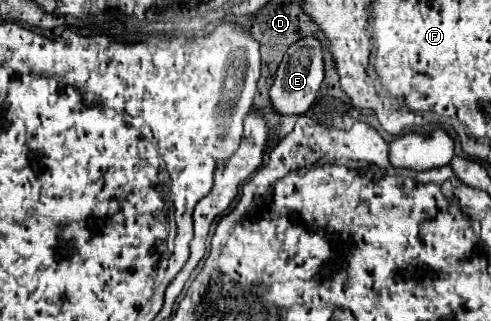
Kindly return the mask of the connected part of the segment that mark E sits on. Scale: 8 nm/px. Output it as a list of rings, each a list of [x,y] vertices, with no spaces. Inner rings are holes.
[[[306,37],[298,43],[294,43],[286,51],[286,55],[276,71],[274,83],[270,87],[272,111],[278,115],[304,115],[310,109],[310,105],[316,101],[322,79],[324,79],[324,63],[322,63],[320,41],[316,41],[314,37]]]

